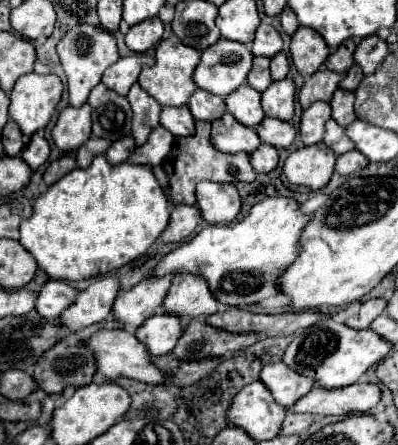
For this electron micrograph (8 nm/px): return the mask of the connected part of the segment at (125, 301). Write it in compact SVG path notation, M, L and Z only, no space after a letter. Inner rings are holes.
M173 275L163 277L149 277L137 283L133 289L125 291L115 299L113 317L119 319L123 325L139 327L151 315L157 313L157 307L163 305L163 295L167 295L167 287L171 287Z

